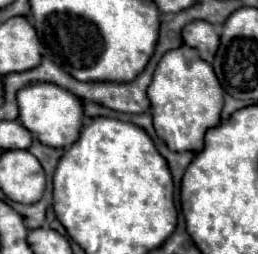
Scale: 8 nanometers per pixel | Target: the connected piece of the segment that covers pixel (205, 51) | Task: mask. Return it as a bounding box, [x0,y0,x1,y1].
[182,20,220,62]

